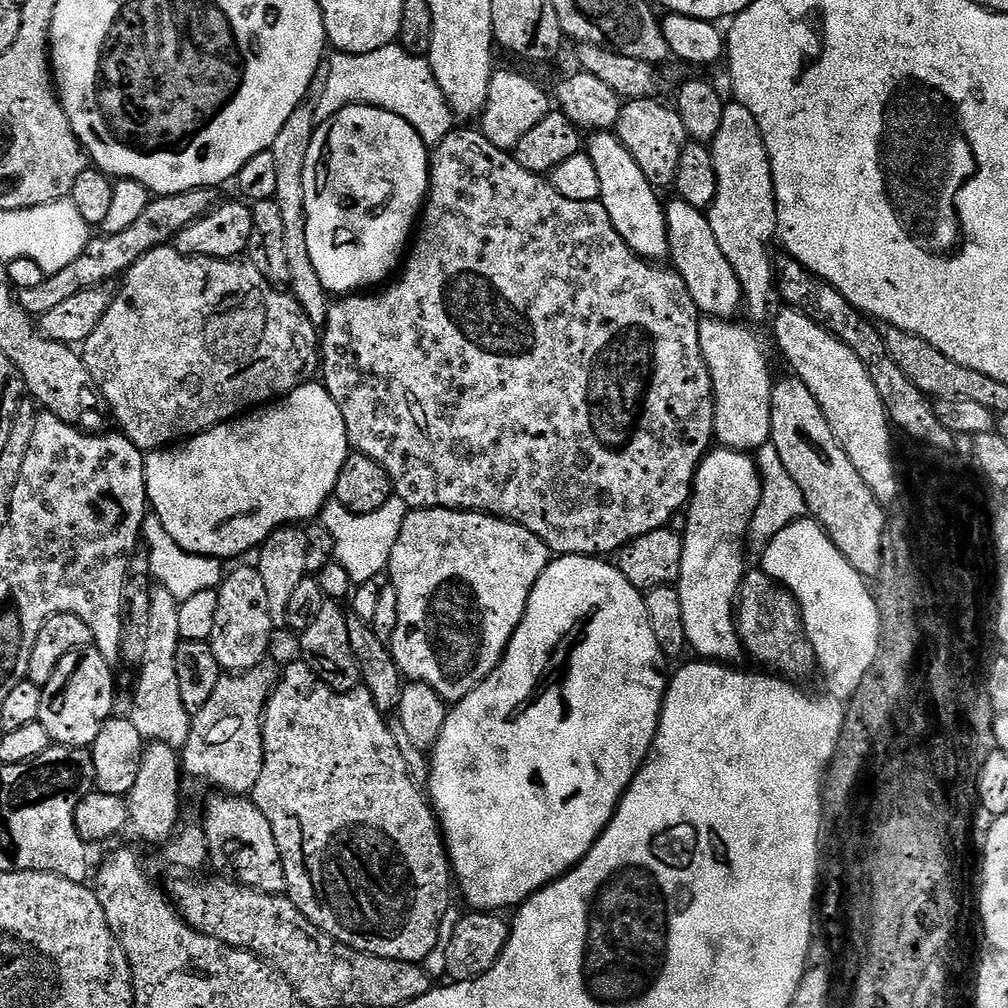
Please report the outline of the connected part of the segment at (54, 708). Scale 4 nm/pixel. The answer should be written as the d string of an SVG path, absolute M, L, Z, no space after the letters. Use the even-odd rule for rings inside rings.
M95 646L82 648L74 654L66 654L58 662L50 682L46 682L42 694L42 710L39 724L46 726L50 738L66 748L91 749L102 726L114 715L116 704L116 680L112 677L113 665Z

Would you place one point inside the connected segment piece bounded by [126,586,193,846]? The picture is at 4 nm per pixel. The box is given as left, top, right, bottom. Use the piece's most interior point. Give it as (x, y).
(158, 713)

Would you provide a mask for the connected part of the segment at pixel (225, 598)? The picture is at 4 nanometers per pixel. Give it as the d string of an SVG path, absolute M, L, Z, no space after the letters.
M240 568L227 575L217 589L219 594L217 617L209 640L214 658L218 658L221 669L228 674L249 672L265 663L271 634L274 634L269 616L269 598L259 570Z

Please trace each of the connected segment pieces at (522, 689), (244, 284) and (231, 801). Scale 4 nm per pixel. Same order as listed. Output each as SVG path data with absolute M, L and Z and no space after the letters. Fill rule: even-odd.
M556 556L548 563L530 594L522 622L516 627L499 666L449 711L446 726L442 726L442 734L430 753L426 792L444 837L444 846L448 849L448 863L452 866L459 895L461 892L468 899L469 909L493 914L504 910L500 908L515 909L535 892L575 868L582 858L588 856L589 850L596 845L612 821L620 799L631 788L632 779L644 767L656 742L656 731L660 725L664 696L668 693L670 679L669 673L664 673L666 657L650 627L645 593L630 586L619 567L615 563L607 564L608 562L607 559L595 556Z
M165 246L150 250L129 272L125 272L122 277L124 285L112 298L112 305L102 314L102 322L90 334L90 338L82 345L82 355L84 365L90 370L94 378L103 403L116 415L116 420L120 423L119 431L134 442L141 452L147 454L162 448L183 442L190 436L197 436L214 426L224 424L228 420L235 420L237 416L255 410L261 406L267 406L282 396L288 395L298 386L309 383L312 376L317 375L322 364L322 336L312 325L310 318L302 310L302 306L297 302L295 296L287 291L281 290L277 285L272 284L258 270L255 262L248 258L237 258L234 260L215 260L209 256L183 256L178 254L174 246Z
M216 794L204 812L202 827L207 859L210 864L212 860L221 877L244 884L247 888L256 888L259 892L280 894L285 891L284 867L280 861L278 842L274 842L274 830L270 822L266 822L266 814L262 814L262 810L258 810L258 806L251 799L231 794Z

